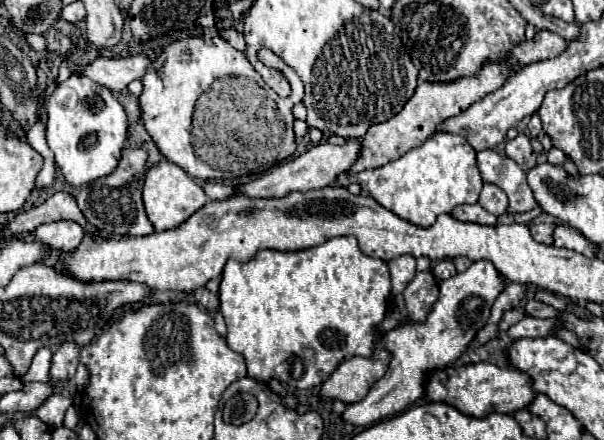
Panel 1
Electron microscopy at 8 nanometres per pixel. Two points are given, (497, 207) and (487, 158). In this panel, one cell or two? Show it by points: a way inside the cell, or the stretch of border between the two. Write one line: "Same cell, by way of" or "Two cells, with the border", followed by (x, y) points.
Two cells, with the border (483, 182), (493, 183), (494, 185), (500, 187), (500, 189), (502, 189), (504, 193), (506, 193), (506, 195), (509, 197), (509, 212)

